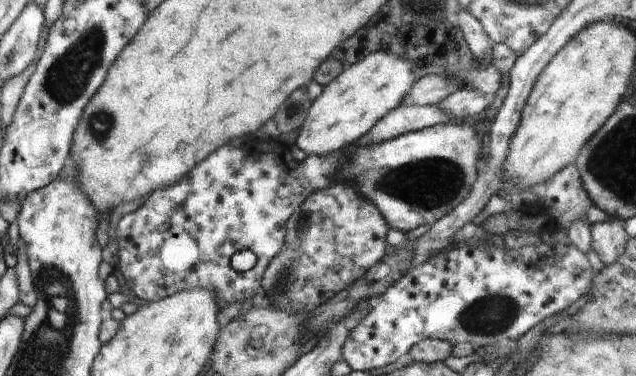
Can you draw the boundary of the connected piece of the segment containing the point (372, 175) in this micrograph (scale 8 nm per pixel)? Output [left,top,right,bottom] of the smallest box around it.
[335,122,482,233]

